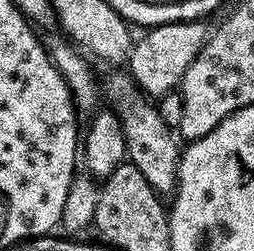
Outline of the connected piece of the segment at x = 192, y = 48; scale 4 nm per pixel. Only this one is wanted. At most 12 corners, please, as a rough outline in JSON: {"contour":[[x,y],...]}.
{"contour":[[207,22],[155,25],[133,42],[128,72],[151,98],[175,92]]}

